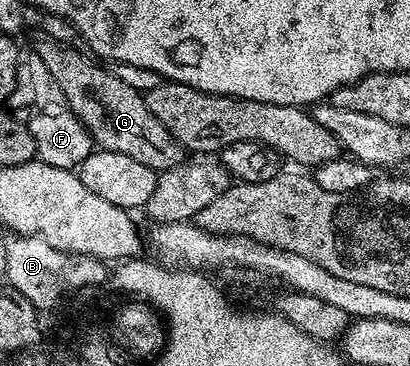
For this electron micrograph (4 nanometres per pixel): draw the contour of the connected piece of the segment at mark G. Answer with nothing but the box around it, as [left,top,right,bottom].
[32,37,184,172]

